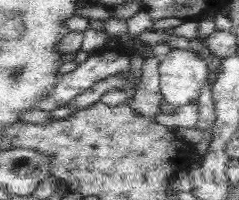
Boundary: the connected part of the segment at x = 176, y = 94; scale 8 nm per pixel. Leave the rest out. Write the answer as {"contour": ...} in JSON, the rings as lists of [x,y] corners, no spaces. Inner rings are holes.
{"contour":[[[168,48],[158,65],[160,92],[165,103],[178,107],[198,105],[200,91],[208,81],[207,61],[191,50]]]}

